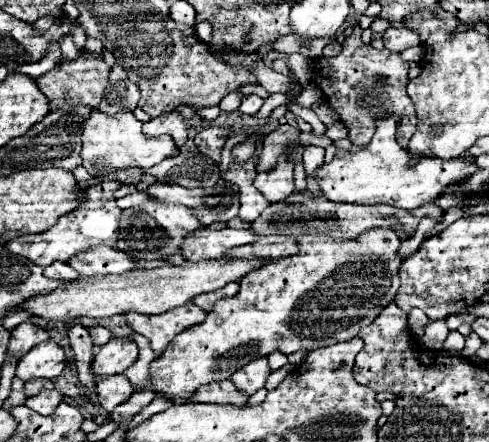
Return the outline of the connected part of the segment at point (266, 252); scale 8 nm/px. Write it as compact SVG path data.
M258 236L256 242L228 250L226 258L268 258L278 260L298 252L294 236Z

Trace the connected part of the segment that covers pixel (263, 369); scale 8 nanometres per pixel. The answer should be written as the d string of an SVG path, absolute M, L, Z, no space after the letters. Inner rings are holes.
M258 358L258 360L252 360L248 366L244 366L242 370L234 372L230 380L234 382L236 390L252 396L256 390L264 388L268 376L270 376L268 358Z

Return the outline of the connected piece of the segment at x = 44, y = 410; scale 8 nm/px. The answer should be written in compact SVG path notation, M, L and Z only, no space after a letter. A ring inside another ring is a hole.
M42 390L38 392L36 396L30 396L26 400L26 406L32 408L34 412L42 414L42 416L48 416L56 410L56 406L62 402L62 394L58 390Z

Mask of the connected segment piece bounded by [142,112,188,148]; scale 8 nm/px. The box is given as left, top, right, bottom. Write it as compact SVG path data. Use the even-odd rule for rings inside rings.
M166 112L150 122L144 124L144 134L150 136L150 138L156 138L156 136L162 136L162 134L168 134L172 136L172 140L176 142L176 148L182 148L188 140L188 128L186 128L186 122L180 114L176 112Z

